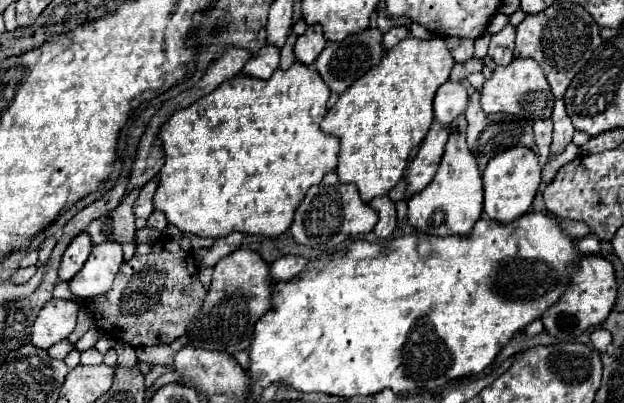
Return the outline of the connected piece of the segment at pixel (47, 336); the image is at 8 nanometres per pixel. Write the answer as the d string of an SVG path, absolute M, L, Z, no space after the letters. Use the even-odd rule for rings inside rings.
M56 298L46 302L44 308L38 312L38 318L32 328L32 344L36 348L48 350L56 342L68 338L76 326L76 314L76 302Z

